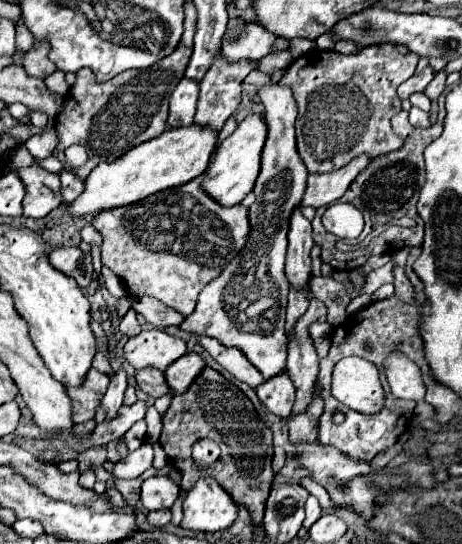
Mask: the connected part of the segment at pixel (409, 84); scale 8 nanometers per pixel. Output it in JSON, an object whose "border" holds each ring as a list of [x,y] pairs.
{"border":[[[427,68],[427,70],[425,70],[423,74],[419,74],[419,76],[411,76],[409,80],[406,80],[397,88],[399,98],[409,98],[411,92],[421,92],[421,90],[427,86],[427,82],[433,80],[433,76],[435,76],[433,68]]]}

